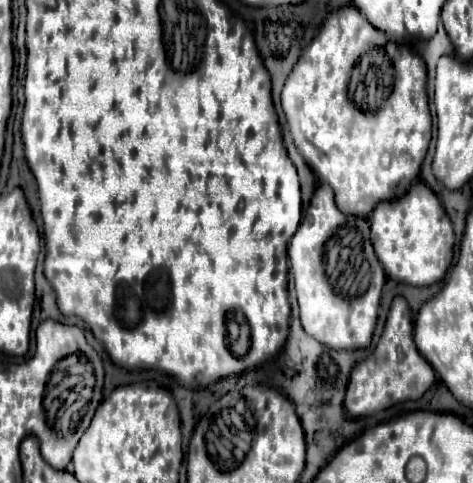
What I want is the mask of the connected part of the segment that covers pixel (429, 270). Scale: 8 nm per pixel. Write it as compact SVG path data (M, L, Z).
M416 182L410 188L410 194L406 194L406 198L398 198L398 202L380 202L378 210L374 210L368 222L372 230L370 242L388 278L402 282L402 284L410 284L410 286L430 286L430 284L440 282L446 276L446 270L454 256L454 230L436 194L424 182Z

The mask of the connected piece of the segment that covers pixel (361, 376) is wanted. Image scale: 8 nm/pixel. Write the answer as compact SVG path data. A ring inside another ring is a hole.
M396 296L392 302L392 308L388 312L388 320L384 326L384 334L376 346L376 350L354 366L344 398L344 408L348 416L360 418L370 416L374 412L386 410L396 402L404 400L418 400L422 394L434 384L434 370L432 366L418 354L412 338L414 326L412 326L412 314L402 296ZM398 346L400 346L400 360L398 360Z

